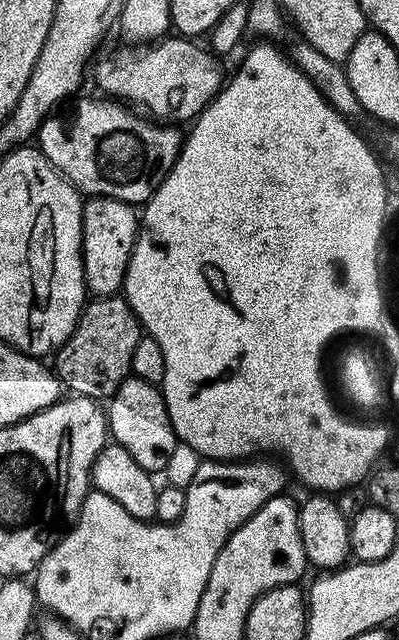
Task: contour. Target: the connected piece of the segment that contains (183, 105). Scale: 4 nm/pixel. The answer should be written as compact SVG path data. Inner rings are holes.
M168 35L151 47L135 49L138 50L122 50L113 61L97 60L96 81L109 98L145 105L147 112L161 123L188 123L199 117L226 80L220 61L204 45L183 35Z

